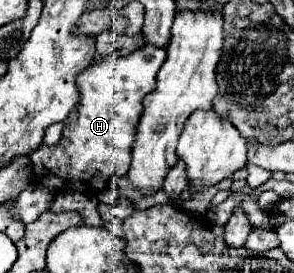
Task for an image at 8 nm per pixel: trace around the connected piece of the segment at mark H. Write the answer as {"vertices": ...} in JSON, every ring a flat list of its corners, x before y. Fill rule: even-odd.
{"vertices":[[146,45,120,59,102,59,100,63,90,65,78,77,80,101,74,113,66,119,62,139,56,145,40,145,38,151,30,155,34,181,44,187,58,187,56,191,84,191,96,193,104,190,112,177,124,177,130,167,130,147,134,143,134,125,142,115,142,99,154,89,158,67,162,67,166,59,166,51,154,45]]}

